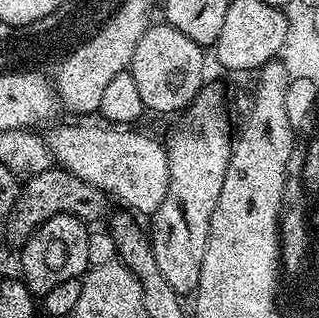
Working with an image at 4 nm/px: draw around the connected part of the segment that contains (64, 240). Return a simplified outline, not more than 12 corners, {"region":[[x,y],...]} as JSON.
{"region":[[56,214],[20,249],[31,292],[77,281],[91,267],[90,232]]}

